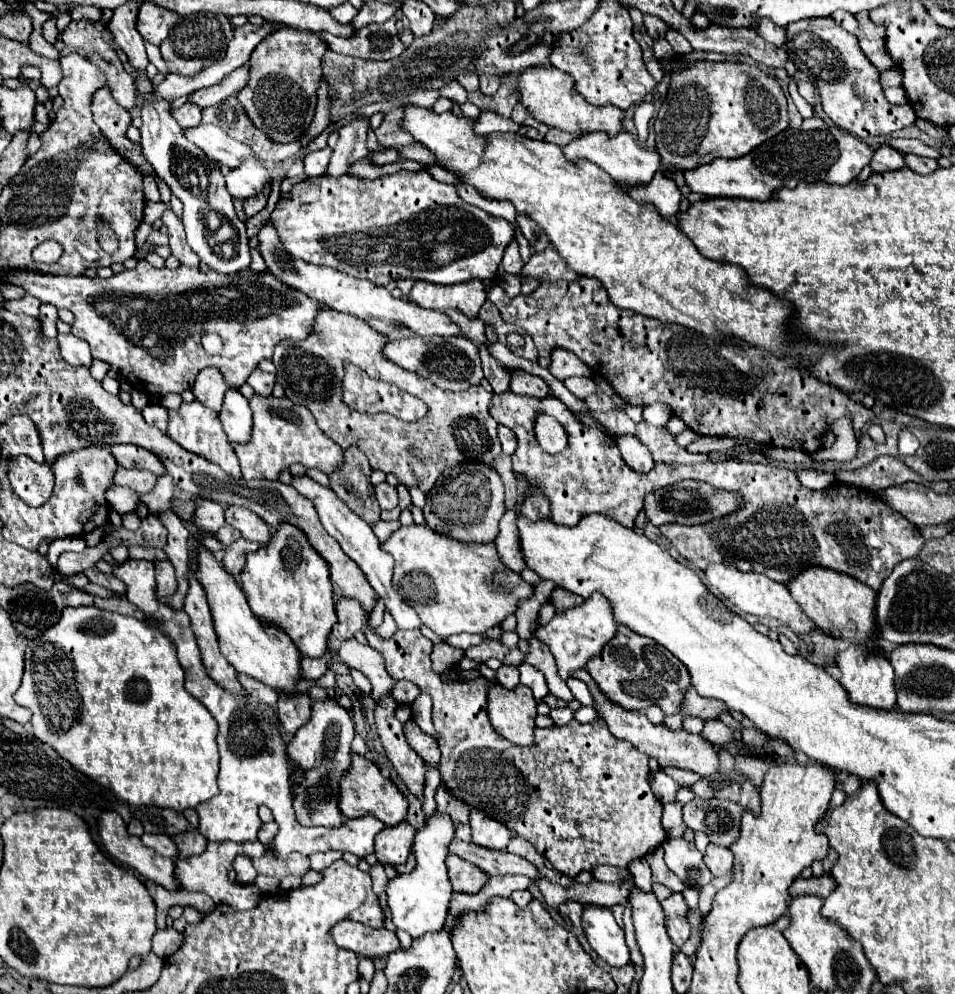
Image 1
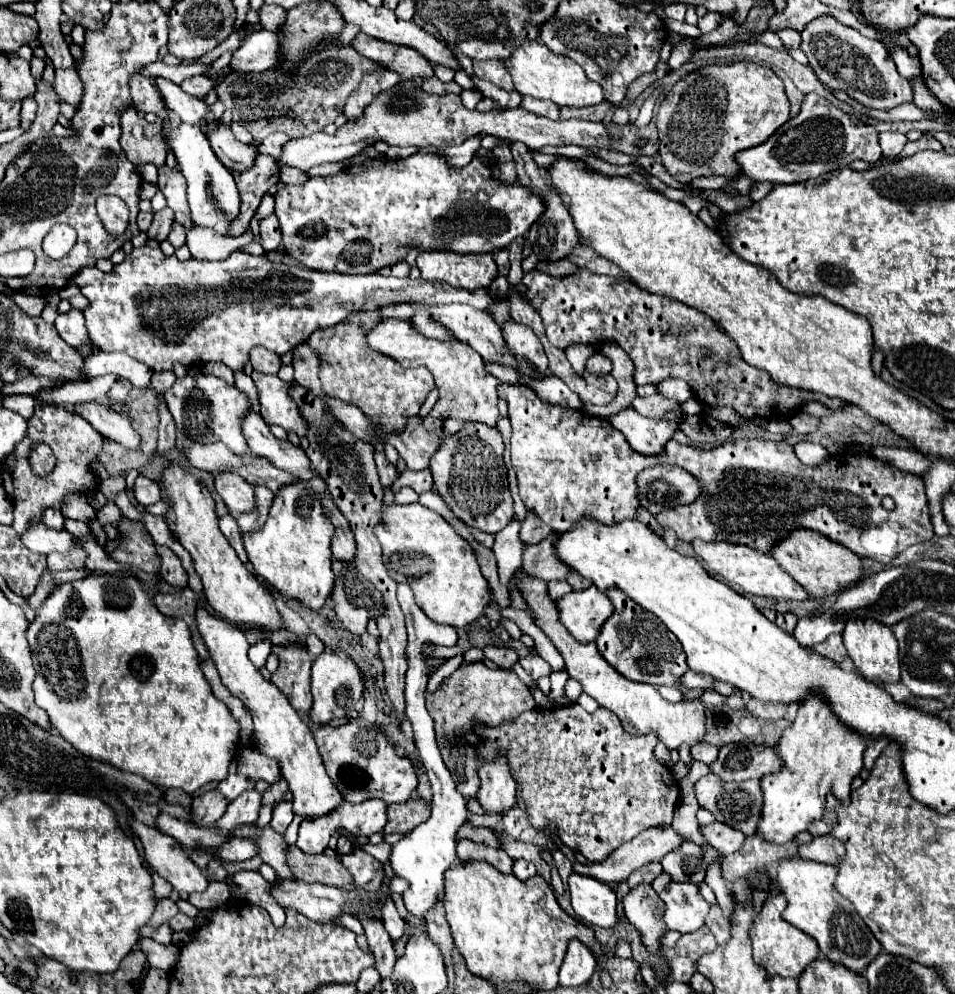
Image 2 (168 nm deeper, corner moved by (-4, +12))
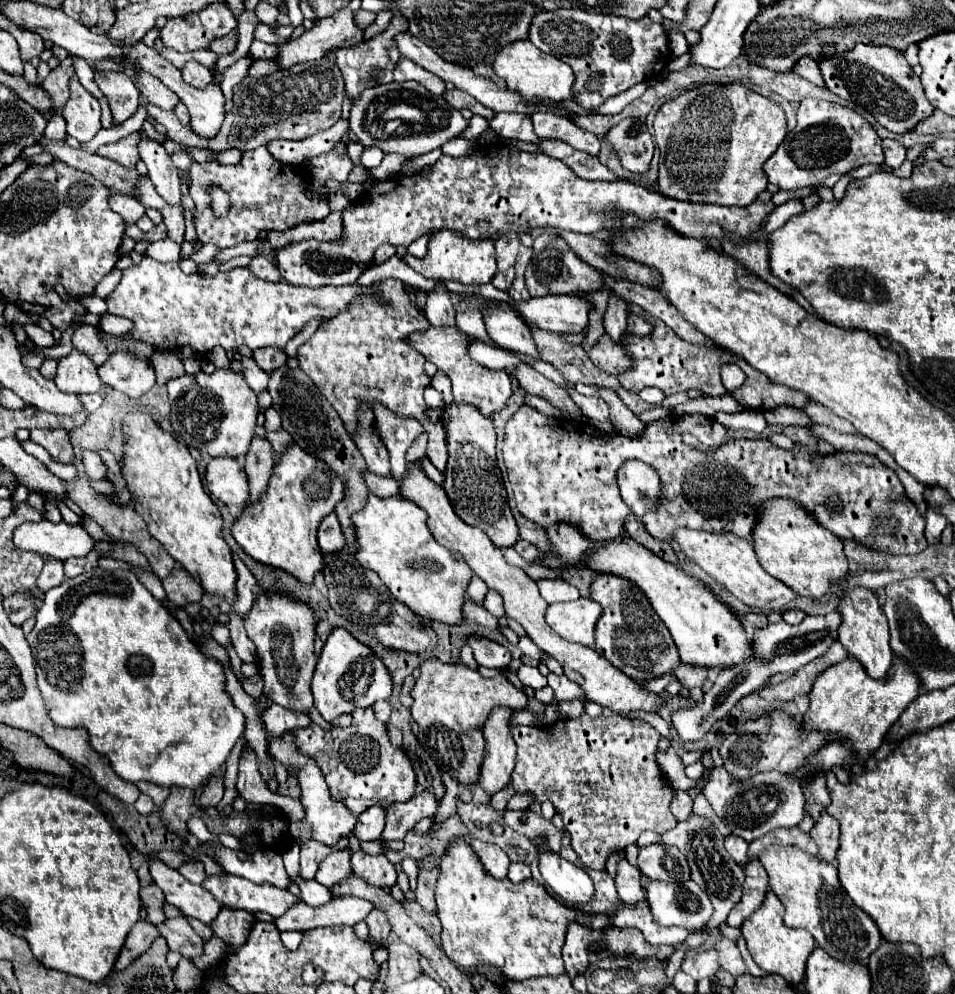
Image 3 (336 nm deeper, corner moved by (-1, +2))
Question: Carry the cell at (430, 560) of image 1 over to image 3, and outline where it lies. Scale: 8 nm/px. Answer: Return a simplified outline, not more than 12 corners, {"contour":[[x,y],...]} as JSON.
{"contour":[[399,495],[353,515],[357,561],[425,621],[461,625],[473,573]]}

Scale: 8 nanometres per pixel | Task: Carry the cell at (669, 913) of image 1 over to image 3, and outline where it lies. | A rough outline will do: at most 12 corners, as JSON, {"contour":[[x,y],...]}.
{"contour":[[653,881],[647,899],[661,927],[699,931],[713,913],[693,881]]}

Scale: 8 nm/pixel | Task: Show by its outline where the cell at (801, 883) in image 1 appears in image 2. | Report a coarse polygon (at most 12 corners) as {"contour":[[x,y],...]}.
{"contour":[[832,835],[800,845],[800,857],[838,865],[844,843]]}

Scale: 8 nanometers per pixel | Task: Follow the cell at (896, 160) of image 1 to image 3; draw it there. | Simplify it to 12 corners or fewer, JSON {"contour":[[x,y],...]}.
{"contour":[[883,139],[885,163],[897,169],[905,161],[905,147]]}

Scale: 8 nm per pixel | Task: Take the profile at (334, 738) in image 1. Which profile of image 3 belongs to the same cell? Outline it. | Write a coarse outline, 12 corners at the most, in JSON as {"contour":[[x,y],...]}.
{"contour":[[333,629],[311,689],[331,723],[391,695],[381,659]]}

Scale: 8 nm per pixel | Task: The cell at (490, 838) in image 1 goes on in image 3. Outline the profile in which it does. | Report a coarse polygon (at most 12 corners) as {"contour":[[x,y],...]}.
{"contour":[[509,709],[485,725],[479,787],[495,795],[515,769]]}

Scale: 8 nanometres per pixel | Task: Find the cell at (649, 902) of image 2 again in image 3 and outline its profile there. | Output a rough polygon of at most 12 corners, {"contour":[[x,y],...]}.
{"contour":[[627,861],[617,867],[617,893],[625,905],[647,901],[641,873]]}

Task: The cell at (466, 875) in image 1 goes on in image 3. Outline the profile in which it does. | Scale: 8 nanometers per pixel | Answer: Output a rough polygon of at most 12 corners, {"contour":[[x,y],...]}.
{"contour":[[471,839],[475,855],[487,873],[505,879],[509,857],[503,849]]}

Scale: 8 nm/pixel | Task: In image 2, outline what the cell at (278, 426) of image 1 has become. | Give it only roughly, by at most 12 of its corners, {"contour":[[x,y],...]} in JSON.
{"contour":[[254,371],[260,415],[288,433],[306,435],[306,421],[278,375]]}

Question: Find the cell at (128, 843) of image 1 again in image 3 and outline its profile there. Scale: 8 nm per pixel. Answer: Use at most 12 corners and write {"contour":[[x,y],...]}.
{"contour":[[153,857],[149,873],[167,903],[211,923],[221,905],[201,885]]}

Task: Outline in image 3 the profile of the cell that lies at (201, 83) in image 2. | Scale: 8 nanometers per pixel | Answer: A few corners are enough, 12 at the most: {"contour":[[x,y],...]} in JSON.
{"contour":[[189,61],[181,73],[187,85],[203,89],[213,79],[211,71]]}

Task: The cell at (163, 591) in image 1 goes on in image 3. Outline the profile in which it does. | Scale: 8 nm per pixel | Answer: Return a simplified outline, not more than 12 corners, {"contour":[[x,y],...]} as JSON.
{"contour":[[173,569],[161,583],[177,607],[203,597],[199,581]]}

